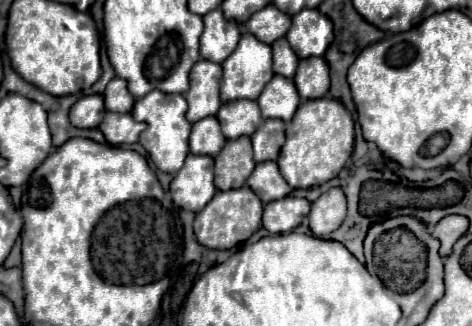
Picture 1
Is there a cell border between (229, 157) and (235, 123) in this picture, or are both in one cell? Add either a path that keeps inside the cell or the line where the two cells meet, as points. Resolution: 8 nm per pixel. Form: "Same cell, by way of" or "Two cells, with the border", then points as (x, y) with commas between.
Two cells, with the border (227, 140), (235, 140), (236, 138), (240, 138), (240, 136), (251, 137)

